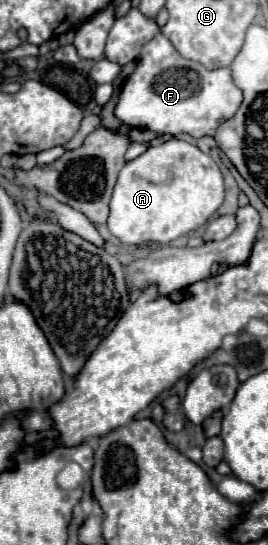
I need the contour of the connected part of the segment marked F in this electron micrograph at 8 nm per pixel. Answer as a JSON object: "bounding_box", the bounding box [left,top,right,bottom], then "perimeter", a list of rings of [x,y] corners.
{"bounding_box":[114,33,242,137],"perimeter":[[[156,33],[156,37],[148,41],[148,45],[144,45],[134,73],[126,79],[124,87],[120,89],[114,115],[130,127],[150,129],[154,133],[168,133],[168,135],[188,133],[192,137],[204,137],[204,135],[214,135],[216,129],[238,111],[240,103],[242,103],[242,93],[234,85],[230,69],[208,71],[204,69],[204,65],[184,59],[162,33]]]}

